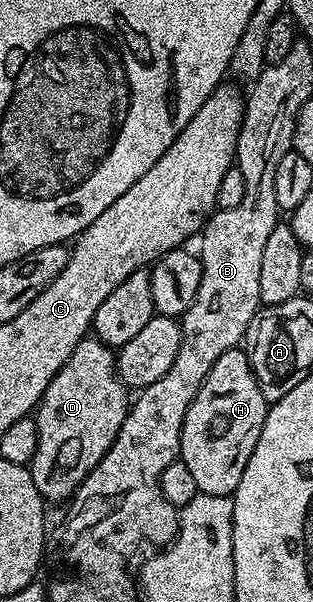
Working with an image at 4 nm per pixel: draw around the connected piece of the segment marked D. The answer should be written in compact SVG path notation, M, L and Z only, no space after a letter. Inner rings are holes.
M87 336L76 344L76 352L68 356L64 368L56 372L56 376L48 384L42 401L36 407L38 439L36 452L28 463L28 469L36 488L42 493L47 503L62 502L74 497L74 491L83 480L90 475L90 470L100 464L102 457L112 448L116 436L126 419L128 409L128 388L118 377L116 354L109 346L105 346L99 338Z

